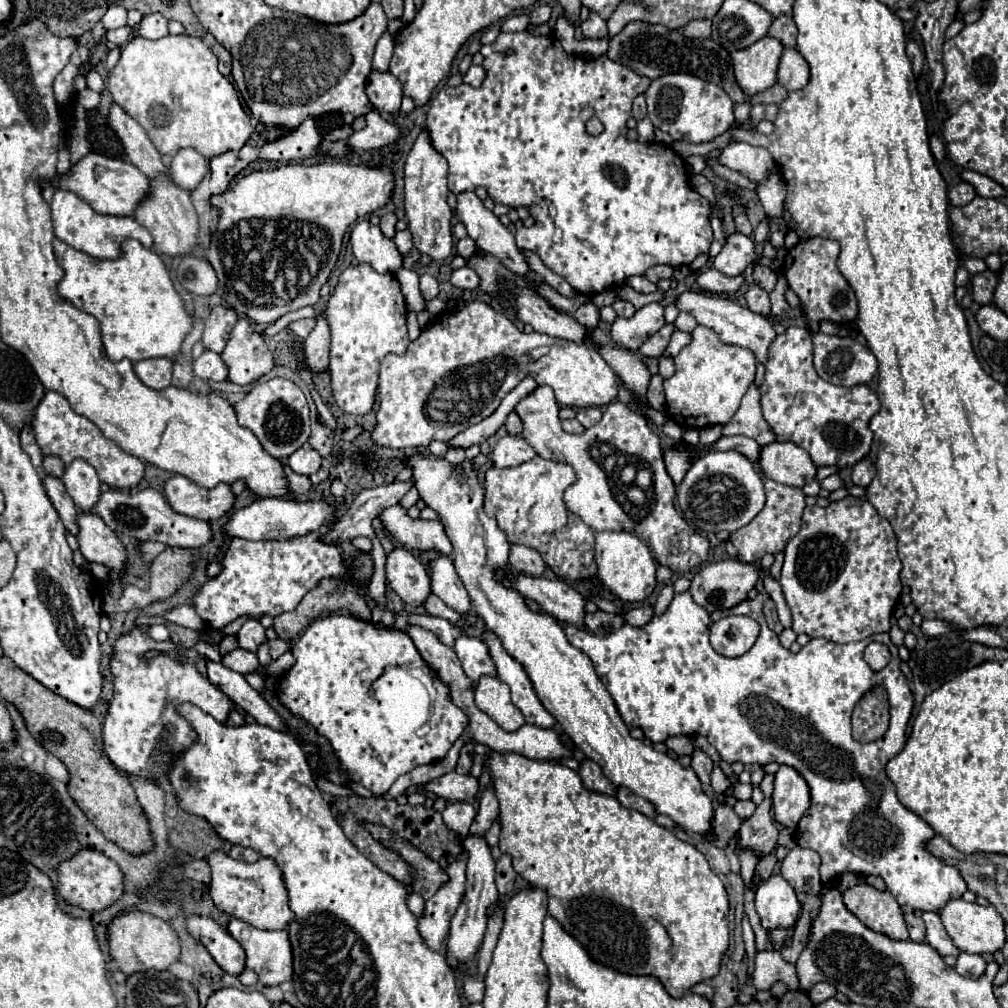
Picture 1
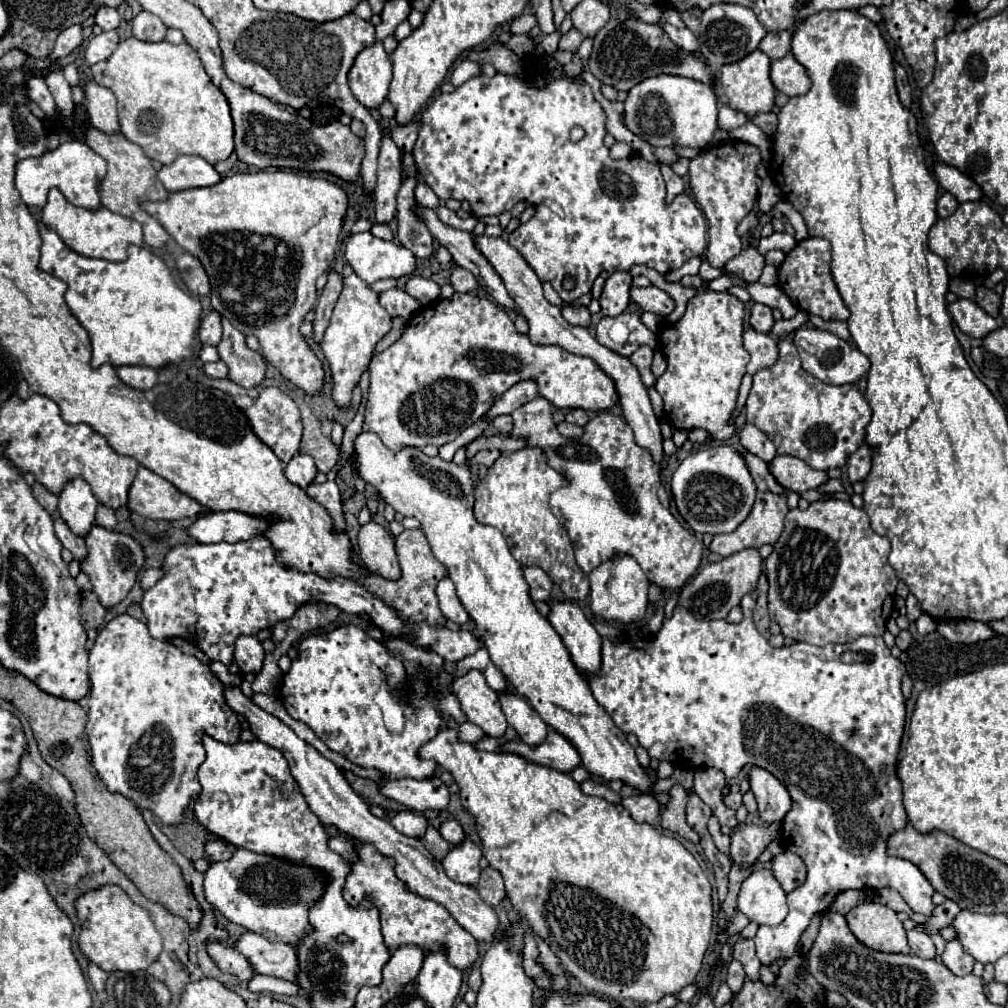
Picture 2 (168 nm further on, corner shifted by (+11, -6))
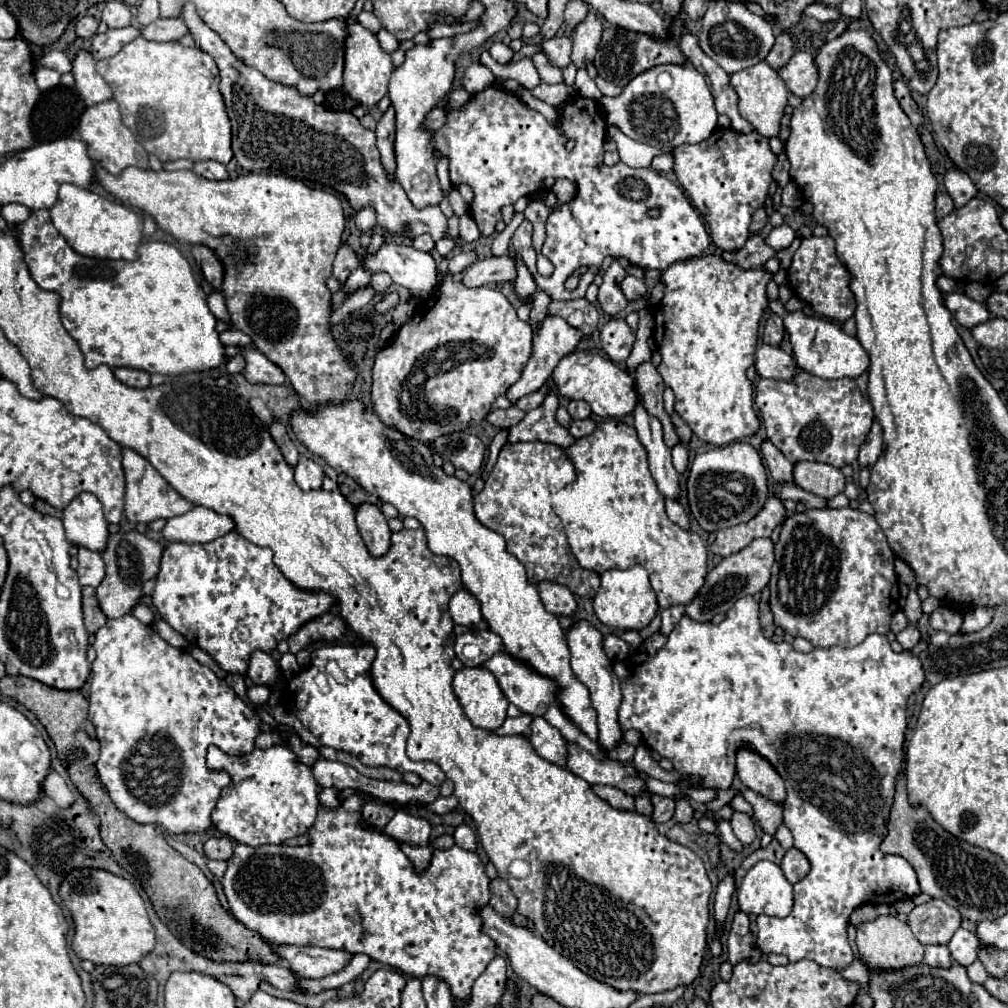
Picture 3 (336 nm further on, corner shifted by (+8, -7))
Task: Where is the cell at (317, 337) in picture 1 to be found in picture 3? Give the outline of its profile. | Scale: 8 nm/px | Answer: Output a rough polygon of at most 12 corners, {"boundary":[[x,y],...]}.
{"boundary":[[347,243],[333,261],[333,277],[345,283],[359,257]]}

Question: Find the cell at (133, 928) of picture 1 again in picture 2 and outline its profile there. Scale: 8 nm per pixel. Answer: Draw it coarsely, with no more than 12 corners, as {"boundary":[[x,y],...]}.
{"boundary":[[118,886],[78,898],[80,950],[104,972],[148,970],[150,914]]}

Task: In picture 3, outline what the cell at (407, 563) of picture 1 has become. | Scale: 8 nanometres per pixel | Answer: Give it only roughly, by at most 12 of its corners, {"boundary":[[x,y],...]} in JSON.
{"boundary":[[361,503],[355,513],[371,555],[385,555],[391,529],[381,509]]}

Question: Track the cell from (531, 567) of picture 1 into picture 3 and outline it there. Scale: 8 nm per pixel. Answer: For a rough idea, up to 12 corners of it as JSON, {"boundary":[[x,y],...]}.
{"boundary":[[557,583],[537,585],[545,609],[557,617],[577,611],[573,593]]}

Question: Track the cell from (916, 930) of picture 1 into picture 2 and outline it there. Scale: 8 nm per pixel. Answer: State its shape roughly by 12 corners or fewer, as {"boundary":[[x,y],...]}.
{"boundary":[[916,928],[908,930],[910,952],[934,958],[930,936]]}

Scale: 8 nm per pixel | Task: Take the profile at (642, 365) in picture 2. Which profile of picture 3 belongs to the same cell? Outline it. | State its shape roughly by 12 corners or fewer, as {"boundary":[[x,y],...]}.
{"boundary":[[653,363],[635,371],[641,405],[663,425],[667,447],[679,445],[663,409],[663,377]]}

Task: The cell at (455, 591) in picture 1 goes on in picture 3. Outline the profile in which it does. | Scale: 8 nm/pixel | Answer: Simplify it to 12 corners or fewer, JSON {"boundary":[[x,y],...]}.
{"boundary":[[467,589],[451,597],[457,625],[473,627],[483,619],[477,597]]}

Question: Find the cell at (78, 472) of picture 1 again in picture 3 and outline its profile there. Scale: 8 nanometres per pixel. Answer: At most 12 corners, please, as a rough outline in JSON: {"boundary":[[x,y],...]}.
{"boundary":[[81,493],[63,511],[67,539],[103,551],[109,523],[101,503]]}

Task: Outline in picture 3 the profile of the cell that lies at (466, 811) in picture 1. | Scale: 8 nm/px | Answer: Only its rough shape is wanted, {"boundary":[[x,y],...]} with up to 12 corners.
{"boundary":[[459,825],[453,837],[465,851],[477,849],[477,837],[467,825]]}

